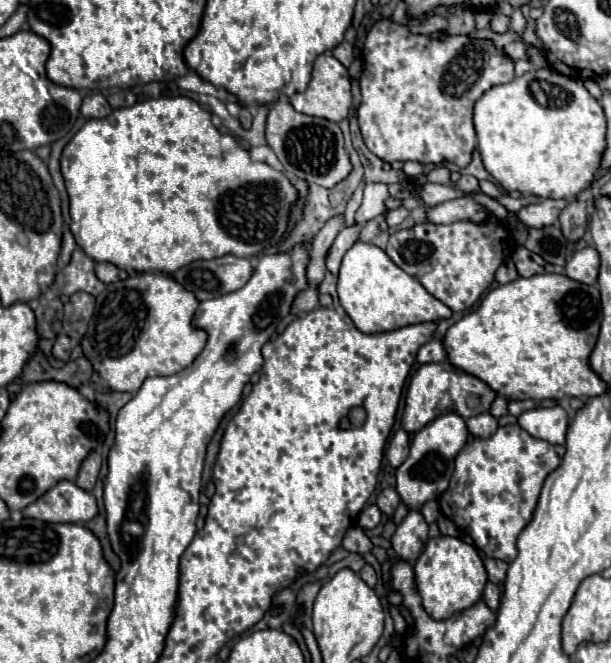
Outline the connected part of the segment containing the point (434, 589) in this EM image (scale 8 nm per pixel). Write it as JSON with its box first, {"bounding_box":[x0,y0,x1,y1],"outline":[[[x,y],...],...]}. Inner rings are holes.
{"bounding_box":[413,537,487,621],"outline":[[[455,537],[429,539],[425,543],[423,553],[417,557],[413,565],[413,571],[421,605],[427,611],[427,615],[435,621],[445,621],[453,613],[459,613],[461,609],[467,609],[473,603],[477,603],[487,583],[487,573],[475,547]]]}

